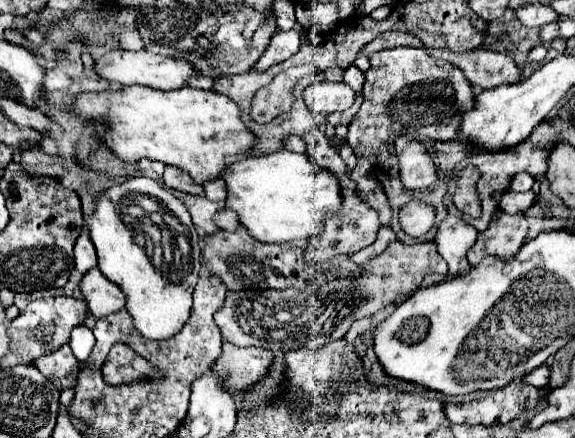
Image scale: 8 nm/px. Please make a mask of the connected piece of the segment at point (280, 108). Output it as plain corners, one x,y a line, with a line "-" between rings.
313,64
290,67
279,73
267,87
255,93
251,101
251,119
255,123
269,123
277,115
289,111
294,100
293,87
300,78
314,74

